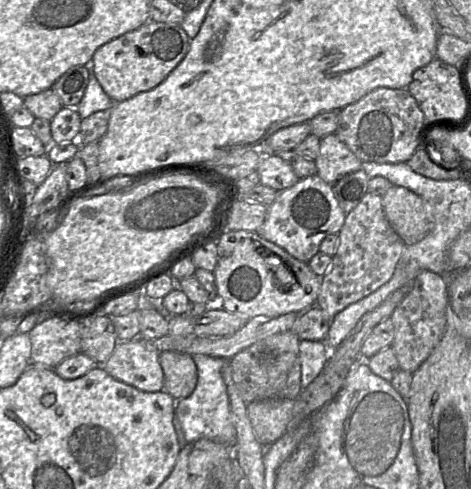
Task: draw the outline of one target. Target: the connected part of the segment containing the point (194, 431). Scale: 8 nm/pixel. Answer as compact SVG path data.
M196 354L192 356L197 368L197 384L190 396L178 400L175 405L174 428L181 449L187 444L208 438L234 446L236 429L230 410L227 388L222 375L225 359Z

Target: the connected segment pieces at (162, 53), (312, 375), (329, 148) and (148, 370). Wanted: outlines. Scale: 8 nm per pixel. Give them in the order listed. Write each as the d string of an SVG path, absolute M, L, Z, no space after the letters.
M147 21L98 47L93 54L94 74L105 93L114 101L124 101L159 85L183 60L190 38L178 24Z
M301 340L299 344L301 387L306 388L323 370L330 358L324 341Z
M335 133L320 139L320 149L315 164L317 176L330 185L362 167L362 161Z
M142 338L118 342L102 367L115 379L143 392L159 392L164 389L159 352L146 347Z

